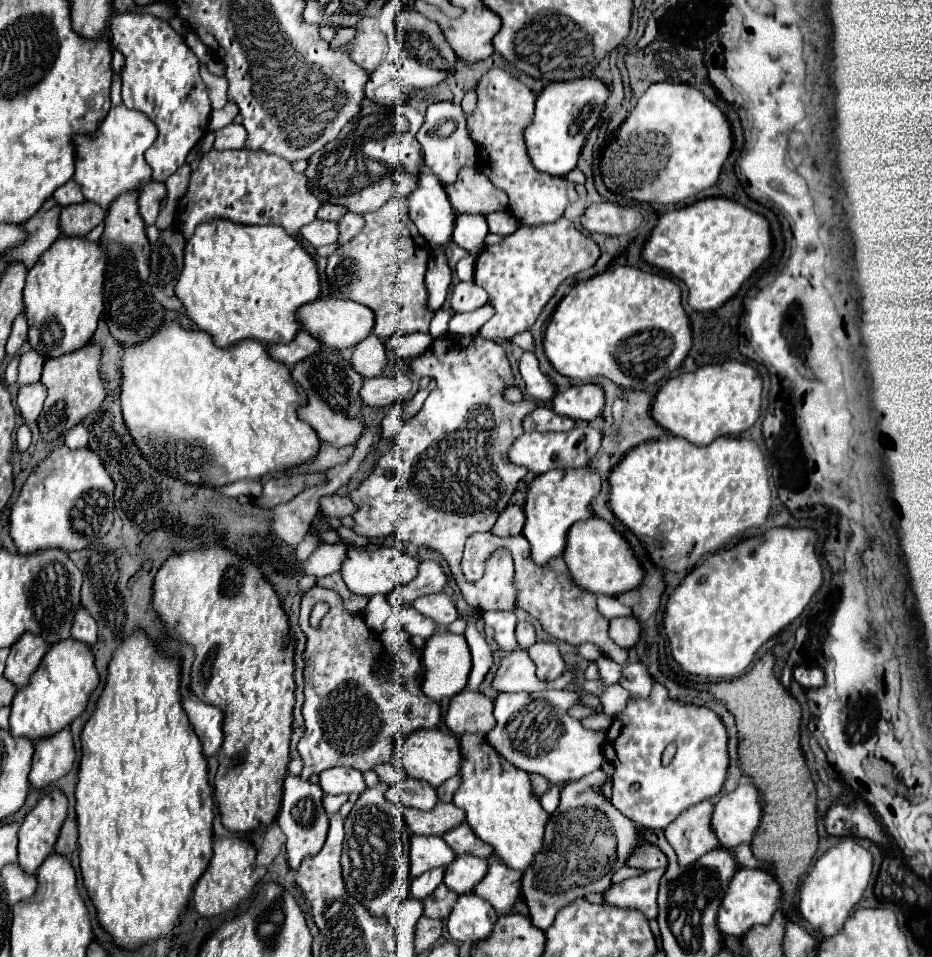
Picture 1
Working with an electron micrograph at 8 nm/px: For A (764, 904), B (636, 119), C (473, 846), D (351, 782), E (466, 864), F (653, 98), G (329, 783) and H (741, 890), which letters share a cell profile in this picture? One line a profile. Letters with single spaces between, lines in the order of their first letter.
A H
B F
C
D G
E

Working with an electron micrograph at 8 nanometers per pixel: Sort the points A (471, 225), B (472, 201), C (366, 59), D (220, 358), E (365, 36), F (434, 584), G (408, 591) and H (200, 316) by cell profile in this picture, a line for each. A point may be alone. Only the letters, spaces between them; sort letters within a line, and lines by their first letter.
A
B
C E
D
F G
H

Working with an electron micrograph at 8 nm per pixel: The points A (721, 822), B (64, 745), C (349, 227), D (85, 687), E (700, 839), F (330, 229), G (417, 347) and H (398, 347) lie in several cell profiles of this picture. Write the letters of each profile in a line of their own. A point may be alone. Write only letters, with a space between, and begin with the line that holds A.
A
B
C
D
E
F
G H

